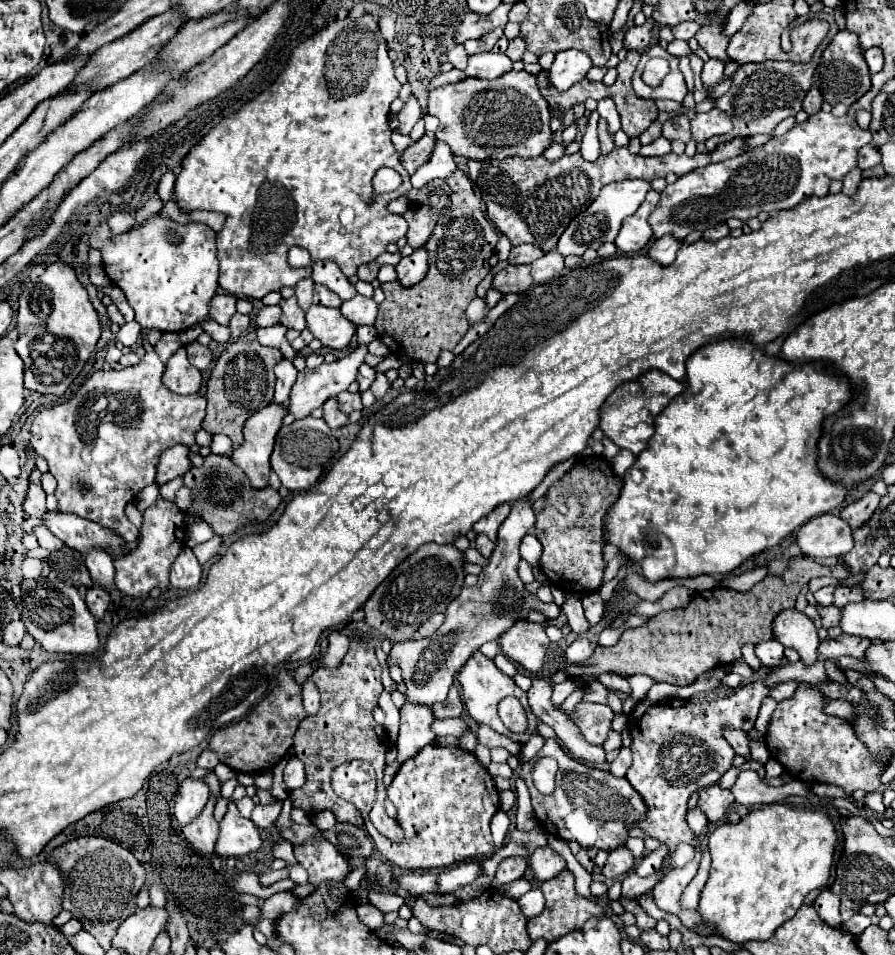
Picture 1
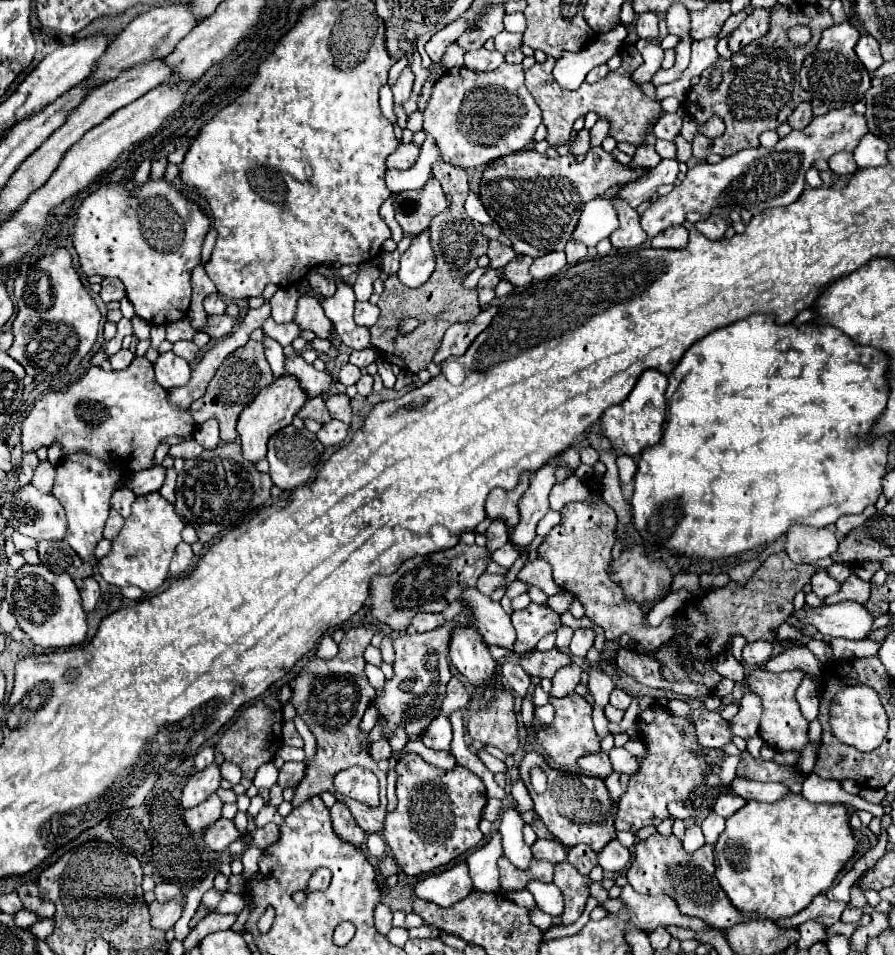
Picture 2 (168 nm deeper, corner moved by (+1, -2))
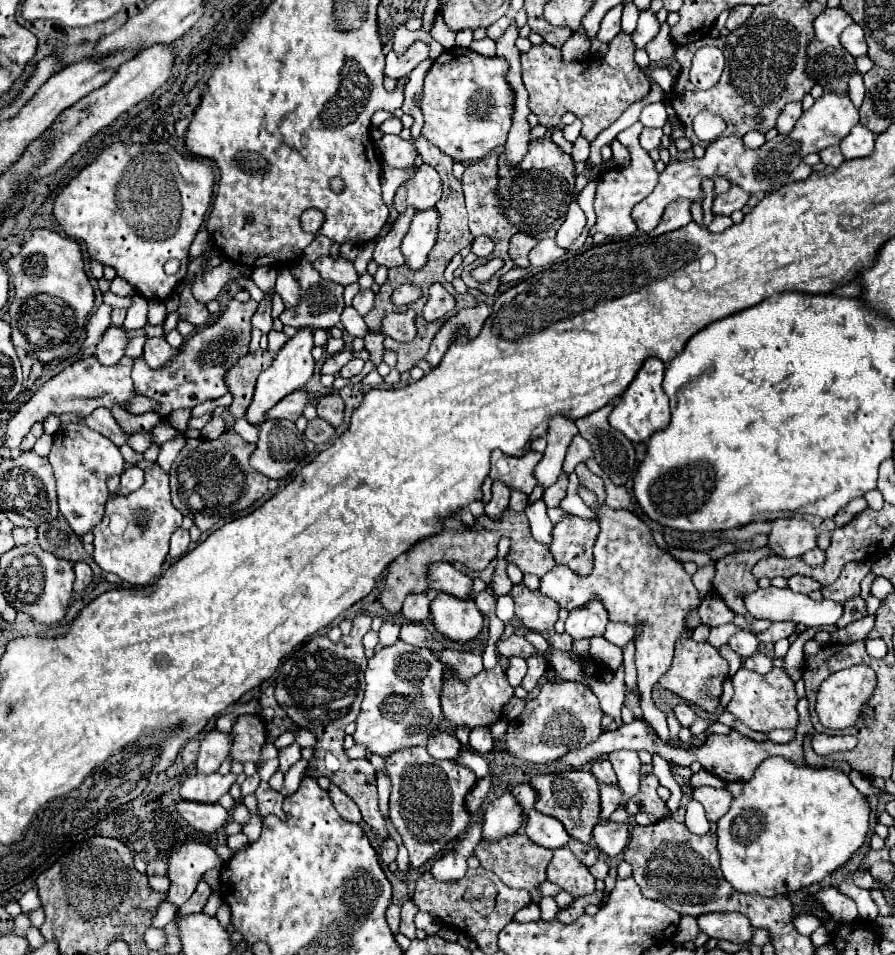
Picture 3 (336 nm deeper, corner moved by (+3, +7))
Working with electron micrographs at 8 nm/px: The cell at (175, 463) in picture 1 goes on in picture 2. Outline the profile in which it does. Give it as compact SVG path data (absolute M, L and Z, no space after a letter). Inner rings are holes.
M155 465L151 469L145 469L145 471L135 473L133 477L129 477L129 481L125 481L125 485L135 495L145 495L145 493L159 491L161 485L165 483L165 475L167 475L167 469L163 465Z

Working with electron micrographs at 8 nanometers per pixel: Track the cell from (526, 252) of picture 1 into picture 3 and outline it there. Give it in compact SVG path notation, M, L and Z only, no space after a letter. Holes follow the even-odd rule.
M477 236L473 242L471 242L471 252L479 258L485 258L491 254L491 240L487 240L487 236Z

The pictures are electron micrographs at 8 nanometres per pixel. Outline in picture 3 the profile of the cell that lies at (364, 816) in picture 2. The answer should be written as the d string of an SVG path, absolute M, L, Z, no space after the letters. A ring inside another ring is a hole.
M363 614L353 620L351 634L341 636L339 642L331 642L327 636L313 636L309 642L297 646L279 668L275 680L275 698L291 720L313 732L317 738L307 776L327 776L359 806L363 820L371 826L377 838L385 840L387 828L377 808L375 770L367 760L349 760L343 750L343 730L357 718L365 692L363 672L367 668L367 658L361 640L369 630L371 618Z

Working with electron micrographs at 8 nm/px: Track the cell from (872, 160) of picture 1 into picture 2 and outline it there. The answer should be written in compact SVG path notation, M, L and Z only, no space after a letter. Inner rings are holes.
M837 153L829 159L829 167L839 175L851 175L857 171L857 163L853 161L853 153Z

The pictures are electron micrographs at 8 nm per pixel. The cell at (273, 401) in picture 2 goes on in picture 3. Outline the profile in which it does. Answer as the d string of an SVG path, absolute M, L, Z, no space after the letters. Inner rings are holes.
M299 328L299 332L287 340L287 344L281 348L281 352L275 356L273 364L261 372L261 376L257 378L257 386L255 386L255 396L253 396L253 402L247 410L247 420L255 426L259 426L263 420L265 420L265 412L269 408L273 408L283 396L299 390L305 386L305 382L313 376L313 356L311 356L311 350L313 350L313 330L311 328Z

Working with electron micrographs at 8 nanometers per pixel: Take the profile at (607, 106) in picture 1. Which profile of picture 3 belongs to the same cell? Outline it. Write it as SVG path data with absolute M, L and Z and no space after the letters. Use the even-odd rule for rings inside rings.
M579 136L579 138L577 138L577 142L573 144L571 158L573 158L573 162L575 162L575 164L577 164L577 162L583 162L583 160L587 160L587 158L589 158L589 142L587 142L587 140L583 140L583 136Z

